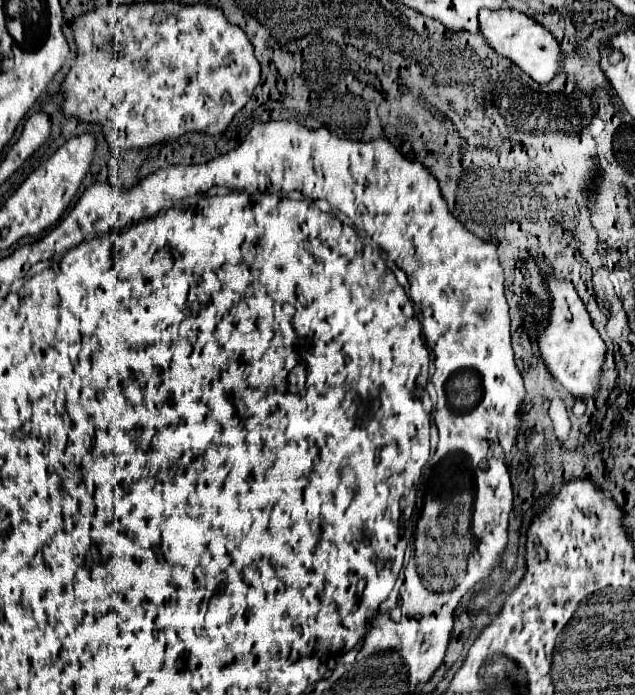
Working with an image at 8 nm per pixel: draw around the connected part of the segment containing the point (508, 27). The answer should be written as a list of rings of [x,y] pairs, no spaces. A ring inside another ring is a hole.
[[[484,8],[478,16],[480,20],[480,34],[488,42],[490,48],[494,48],[500,56],[512,60],[516,66],[520,66],[526,74],[530,74],[536,82],[550,82],[556,72],[558,72],[558,62],[560,62],[560,48],[556,44],[556,38],[540,26],[536,20],[528,18],[526,14],[518,10],[490,10]]]

